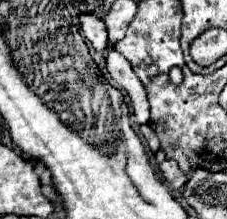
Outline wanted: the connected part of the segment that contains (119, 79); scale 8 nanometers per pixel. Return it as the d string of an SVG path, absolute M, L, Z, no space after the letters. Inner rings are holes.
M109 50L107 52L107 70L111 74L111 78L127 92L135 120L139 124L147 124L149 122L149 104L147 104L147 92L141 84L141 80L137 78L137 74L133 74L133 68L129 66L127 58L121 56L117 50Z

